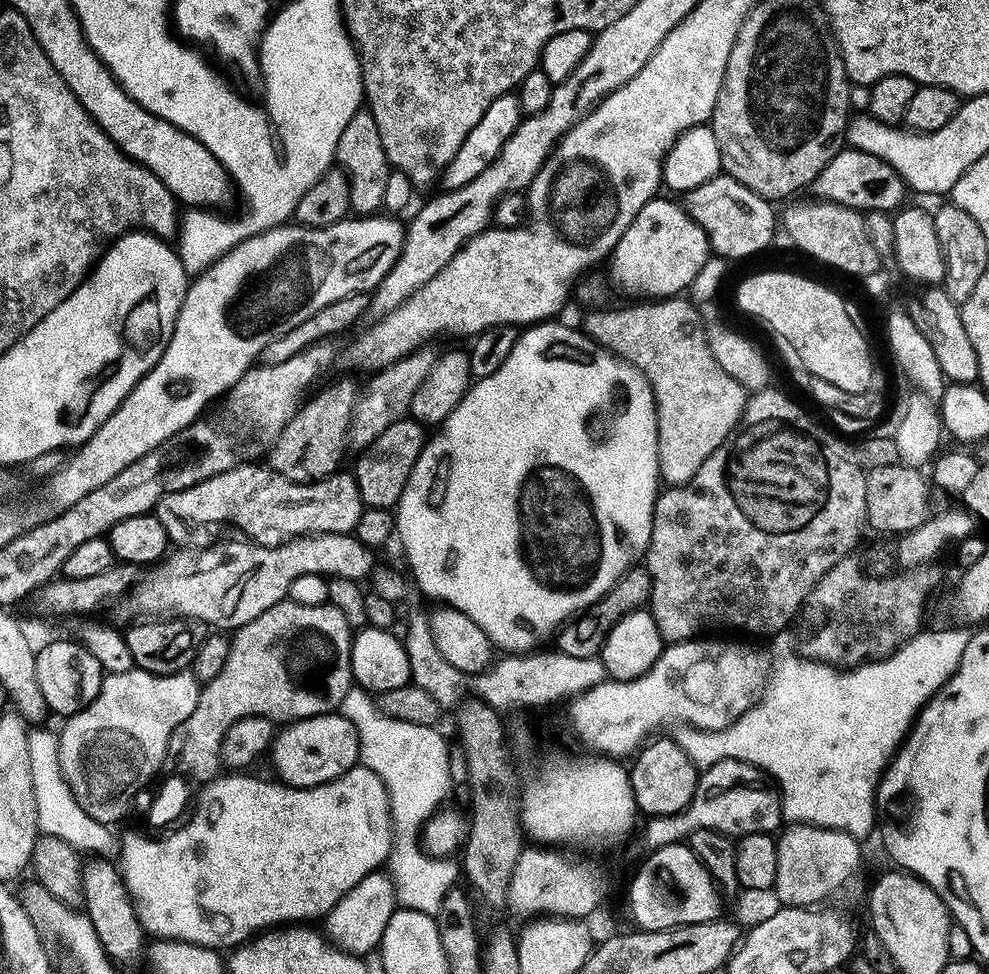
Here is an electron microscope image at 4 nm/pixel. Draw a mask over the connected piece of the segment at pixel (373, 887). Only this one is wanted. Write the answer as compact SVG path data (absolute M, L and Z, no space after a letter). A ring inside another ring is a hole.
M374 871L366 878L362 878L358 894L356 892L347 892L329 910L327 916L323 917L323 935L344 952L350 952L353 956L361 958L367 957L379 949L382 934L397 907L396 887L392 877L388 875L387 871Z

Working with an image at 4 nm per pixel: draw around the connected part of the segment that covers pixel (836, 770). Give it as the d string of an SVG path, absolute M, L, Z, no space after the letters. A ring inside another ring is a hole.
M967 627L960 628L940 628L937 632L917 631L912 637L897 648L896 651L885 656L882 660L869 660L866 664L858 664L851 670L835 667L831 664L820 664L816 660L805 660L794 651L794 644L787 640L787 635L777 634L771 637L772 656L770 652L770 675L766 683L751 708L746 710L735 720L729 728L723 728L720 732L701 732L699 728L691 726L680 726L675 729L674 739L677 744L686 750L686 754L701 769L709 768L714 762L719 760L745 760L764 769L765 773L778 785L780 799L782 801L782 816L785 821L798 824L817 824L823 828L837 828L846 834L850 834L855 840L867 841L868 835L873 835L878 824L878 805L876 802L876 790L880 787L880 777L884 774L884 769L892 763L892 757L900 745L904 743L911 727L916 722L921 708L931 700L940 687L948 683L951 676L956 673L956 667L964 662L964 651L970 642L972 632Z

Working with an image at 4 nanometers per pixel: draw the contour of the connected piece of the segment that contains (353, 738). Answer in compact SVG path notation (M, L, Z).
M339 714L311 716L291 721L281 727L272 742L270 757L281 781L290 788L313 788L330 782L346 770L357 767L360 760L360 743L354 726Z

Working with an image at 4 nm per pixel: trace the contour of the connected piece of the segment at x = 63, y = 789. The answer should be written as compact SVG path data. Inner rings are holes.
M36 726L28 733L28 745L30 746L30 774L34 778L34 798L36 799L36 809L38 810L37 829L45 836L53 836L62 842L66 842L72 848L81 854L95 854L100 858L112 858L118 852L118 840L114 835L113 829L106 824L99 824L74 798L70 786L62 772L62 762L60 761L60 738L55 731L44 728L45 726Z

